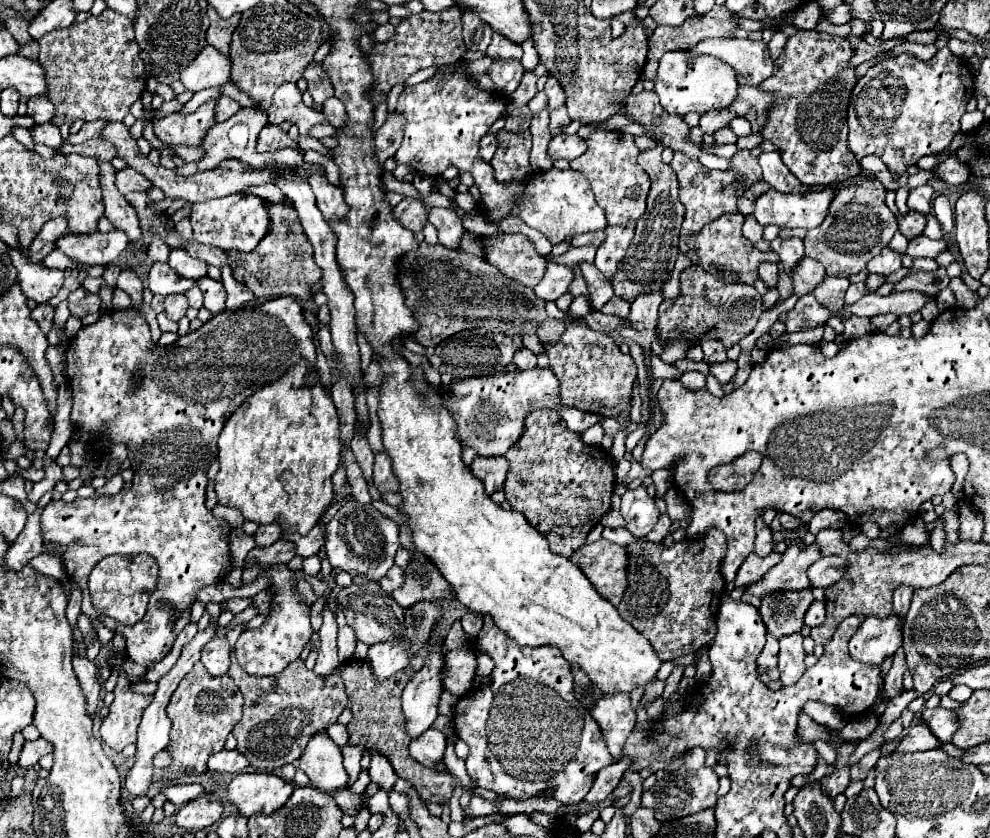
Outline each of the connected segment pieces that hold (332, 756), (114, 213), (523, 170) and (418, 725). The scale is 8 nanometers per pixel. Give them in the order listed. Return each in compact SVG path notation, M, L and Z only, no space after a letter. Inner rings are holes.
M326 732L316 734L316 738L306 744L300 756L300 770L306 772L314 788L328 794L344 788L348 782L348 774L342 766L342 752Z
M100 162L100 186L102 186L102 194L104 194L104 206L106 206L106 216L110 218L110 222L118 228L124 230L130 240L136 240L140 236L140 226L138 226L138 218L132 212L130 204L124 202L124 196L116 190L114 184L114 168L110 168L108 162Z
M500 130L498 132L498 150L490 162L494 168L496 180L498 182L522 180L528 174L532 174L532 166L528 162L530 148L532 148L530 130L524 130L520 134Z
M432 644L422 670L414 674L414 678L402 692L402 710L406 716L406 730L410 738L416 738L424 730L428 730L438 716L438 700L444 692L442 672L444 648Z

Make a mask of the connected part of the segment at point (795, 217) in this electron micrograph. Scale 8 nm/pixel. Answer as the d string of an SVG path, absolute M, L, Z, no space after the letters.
M770 188L754 202L754 218L760 226L776 224L780 228L816 228L824 222L828 206L834 198L832 190L782 194Z

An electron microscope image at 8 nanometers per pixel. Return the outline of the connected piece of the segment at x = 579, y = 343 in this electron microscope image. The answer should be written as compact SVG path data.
M566 316L566 332L554 346L544 346L546 356L550 358L550 368L560 380L560 398L566 406L578 408L582 412L592 412L598 416L622 418L620 428L614 432L614 446L610 454L616 460L622 460L626 454L626 436L628 436L628 412L632 400L632 386L636 382L636 364L630 354L622 354L620 348L604 332L594 332L586 328L578 318Z

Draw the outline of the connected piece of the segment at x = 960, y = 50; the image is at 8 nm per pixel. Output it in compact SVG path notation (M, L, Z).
M950 38L948 40L948 48L950 48L950 52L952 54L956 54L958 58L970 58L970 56L974 56L974 46L972 44L968 44L968 42L962 42L962 40L958 40L958 38Z

